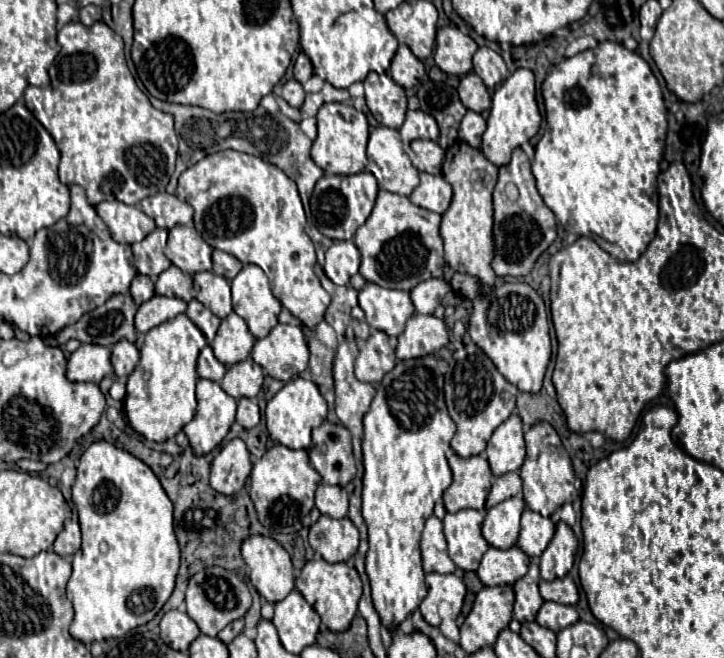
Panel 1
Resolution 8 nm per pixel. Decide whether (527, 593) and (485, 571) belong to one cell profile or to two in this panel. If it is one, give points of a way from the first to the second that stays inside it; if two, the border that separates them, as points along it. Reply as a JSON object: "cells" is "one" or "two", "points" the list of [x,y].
{"cells":"two","points":[[513,586],[517,581],[519,581],[519,579],[521,579],[521,577],[524,577],[527,574],[530,563]]}

